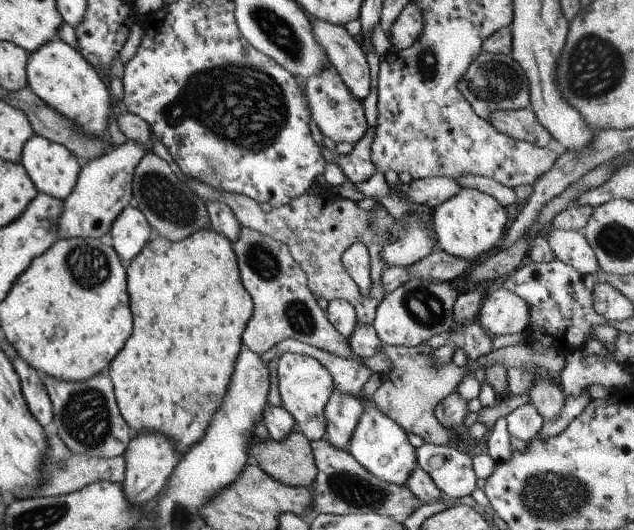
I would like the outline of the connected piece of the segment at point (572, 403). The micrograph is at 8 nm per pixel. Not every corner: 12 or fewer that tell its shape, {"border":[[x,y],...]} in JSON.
{"border":[[587,389],[564,396],[555,418],[538,433],[542,443],[560,433],[592,399]]}

